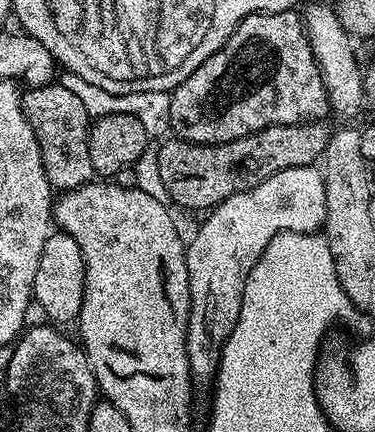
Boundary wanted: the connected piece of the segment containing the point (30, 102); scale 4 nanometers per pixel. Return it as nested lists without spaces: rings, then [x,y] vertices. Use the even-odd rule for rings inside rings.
[[[58,84],[29,87],[22,94],[22,111],[32,124],[36,144],[40,144],[40,156],[44,160],[46,175],[55,191],[74,190],[95,181],[92,156],[88,152],[92,114],[86,111],[86,102],[74,90],[62,89]]]

